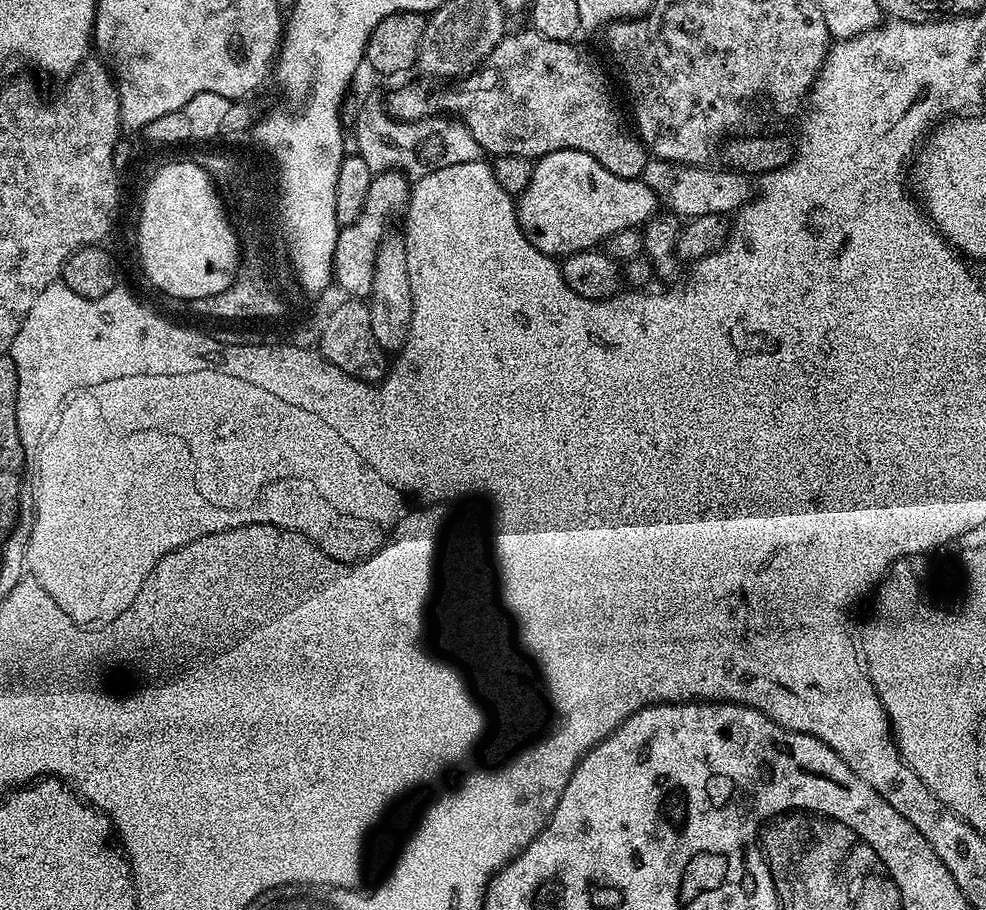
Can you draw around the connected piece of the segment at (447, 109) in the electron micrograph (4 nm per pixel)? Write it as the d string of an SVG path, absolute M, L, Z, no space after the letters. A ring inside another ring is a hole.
M531 30L509 31L476 71L441 87L444 88L441 92L432 92L429 96L426 89L415 88L412 84L396 88L386 96L386 111L393 119L402 121L451 114L469 128L481 153L492 158L521 156L535 161L554 150L582 150L582 154L590 154L590 158L606 166L610 174L618 174L618 178L641 179L650 159L649 153L630 131L626 120L624 125L624 120L612 101L612 92L608 89L608 80L604 77L603 70L596 65L595 58L578 45L579 43L567 40L542 38L542 34Z

